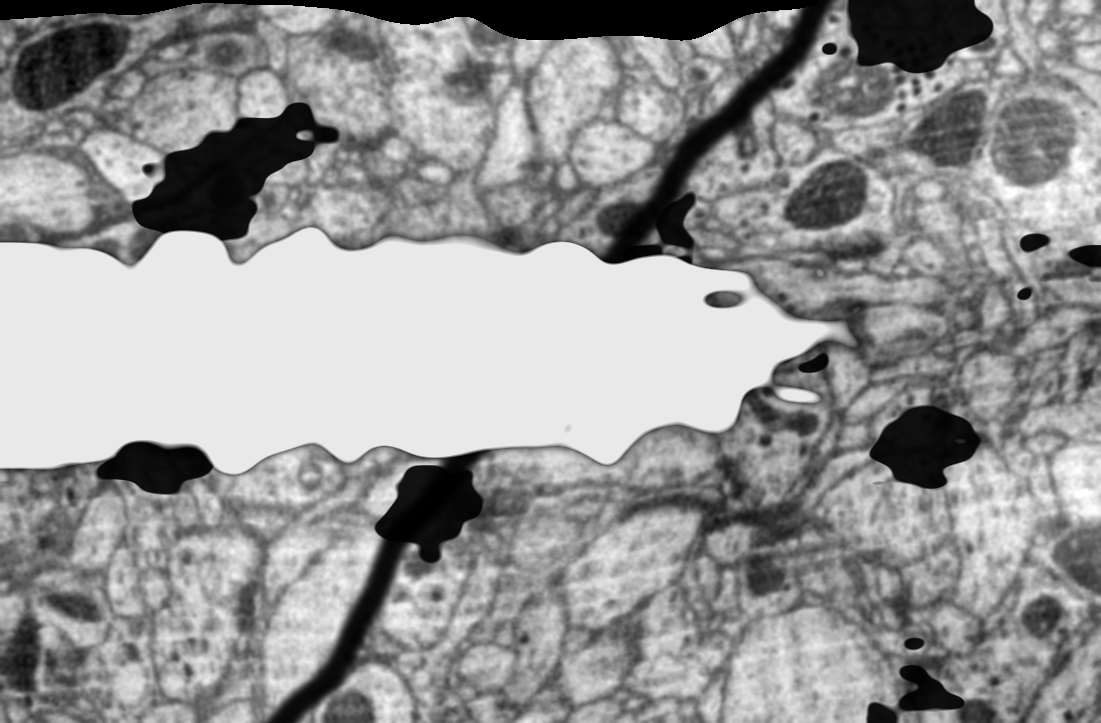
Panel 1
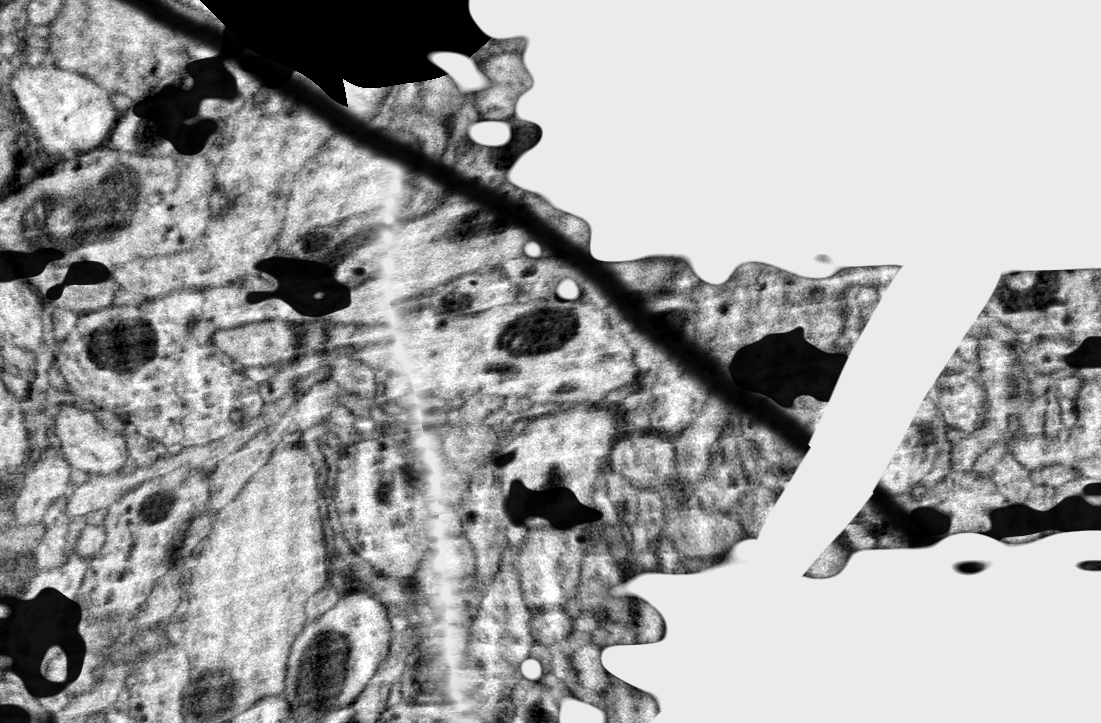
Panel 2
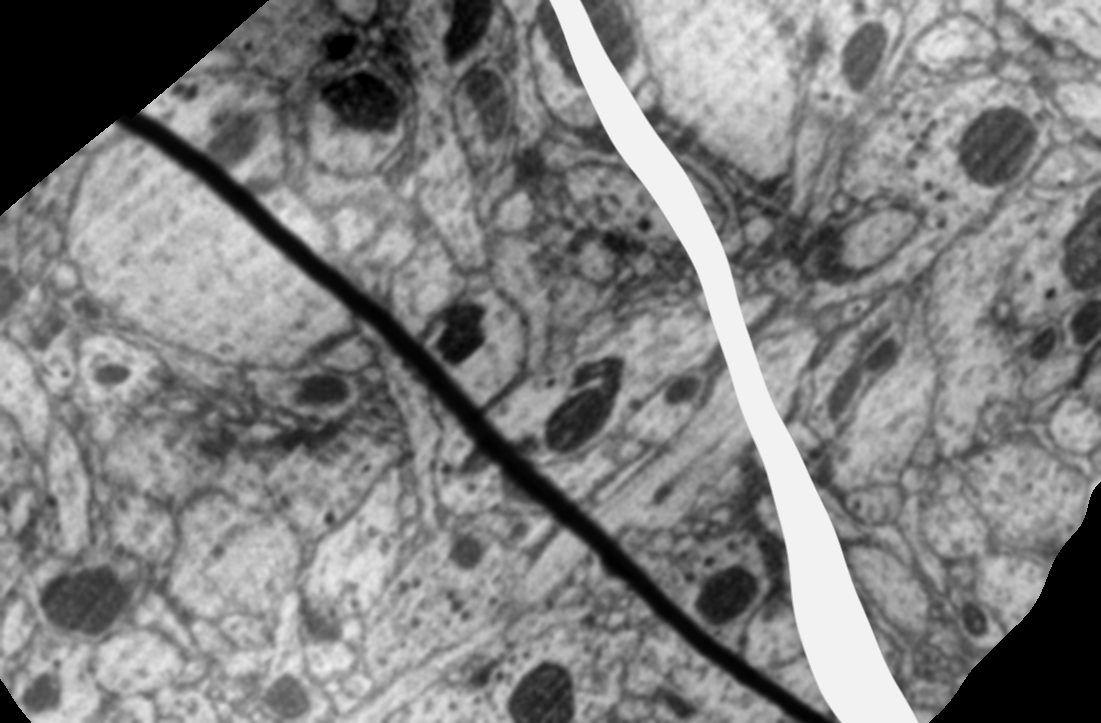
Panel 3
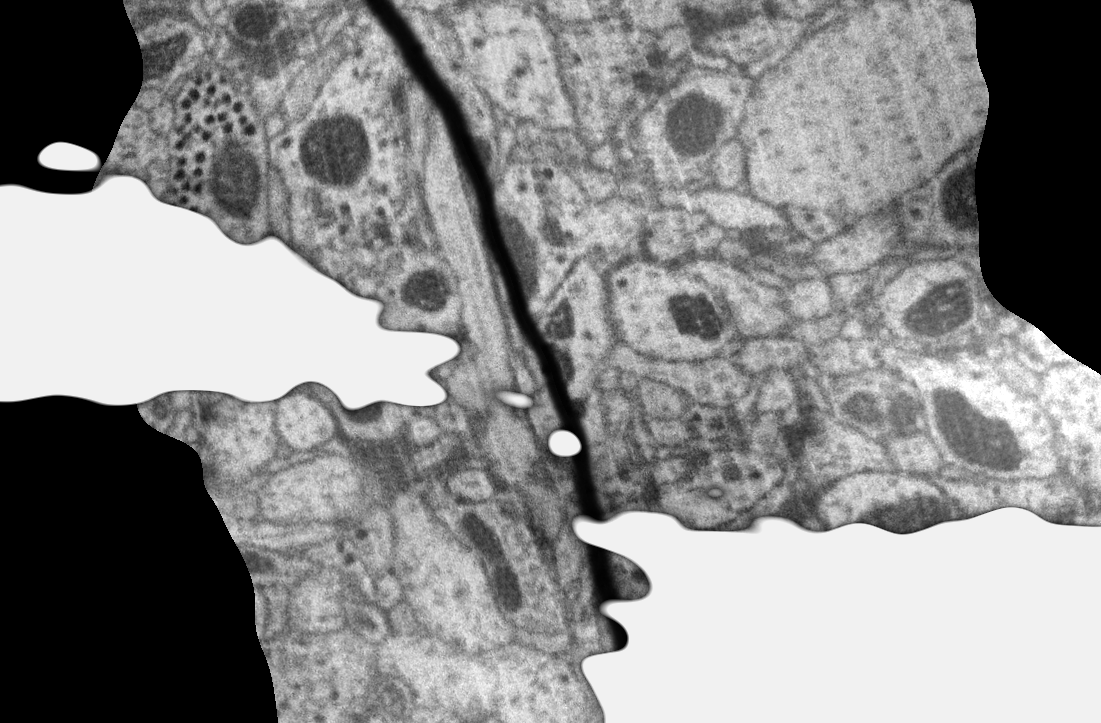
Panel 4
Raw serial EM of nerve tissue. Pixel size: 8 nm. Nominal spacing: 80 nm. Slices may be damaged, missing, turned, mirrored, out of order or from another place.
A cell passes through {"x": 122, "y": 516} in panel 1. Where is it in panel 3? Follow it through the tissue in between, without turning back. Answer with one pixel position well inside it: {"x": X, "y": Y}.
{"x": 975, "y": 0}

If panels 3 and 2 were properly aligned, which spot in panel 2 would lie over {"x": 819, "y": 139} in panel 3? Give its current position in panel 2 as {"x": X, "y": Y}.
{"x": 240, "y": 456}

